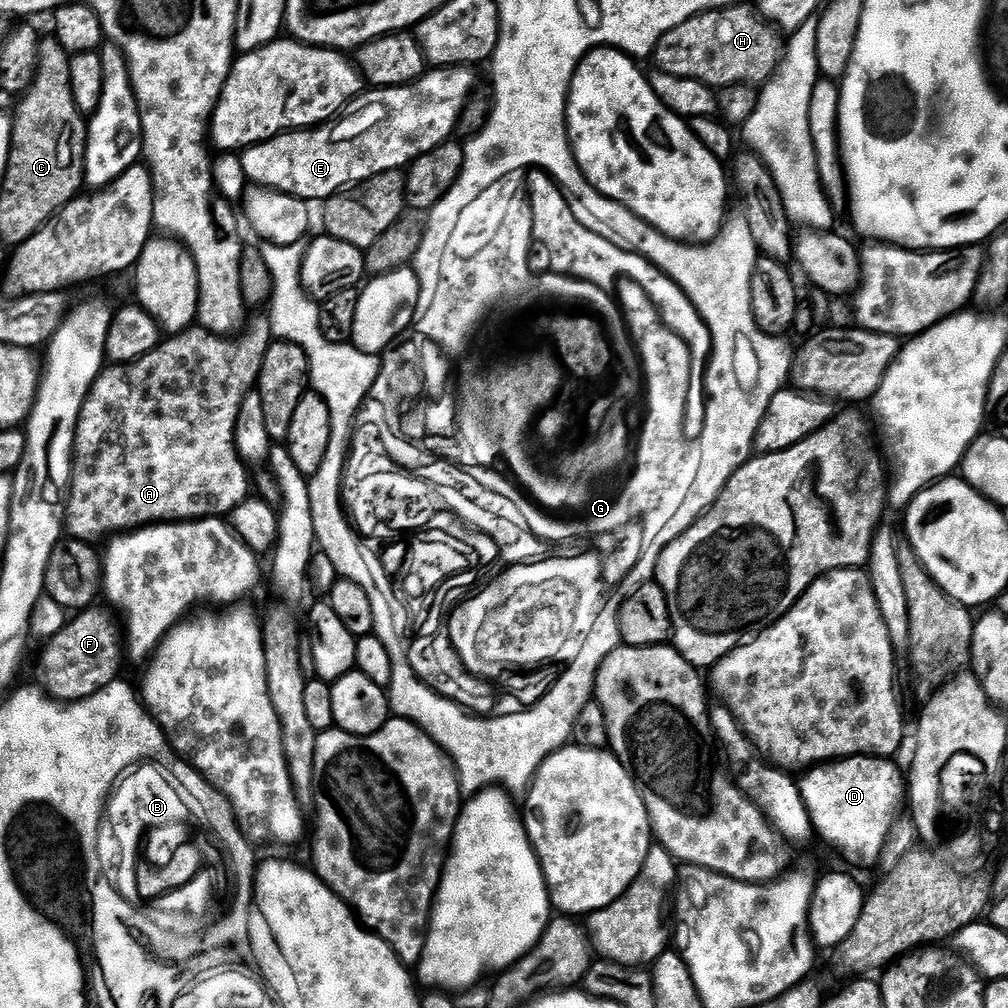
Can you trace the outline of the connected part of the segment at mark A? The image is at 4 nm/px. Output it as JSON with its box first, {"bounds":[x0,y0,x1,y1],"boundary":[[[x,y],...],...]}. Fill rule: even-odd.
{"bounds":[66,315,274,542],"boundary":[[[267,315],[256,316],[253,320],[251,317],[245,323],[242,331],[235,338],[217,336],[215,332],[208,332],[202,327],[193,326],[157,344],[155,350],[147,352],[141,360],[134,360],[130,364],[112,364],[105,367],[94,381],[89,396],[85,398],[80,421],[77,423],[74,467],[71,469],[70,483],[72,501],[68,504],[68,520],[66,516],[67,535],[78,540],[92,542],[95,541],[95,536],[105,535],[104,537],[107,537],[109,534],[122,534],[127,530],[165,522],[224,518],[233,513],[241,503],[248,500],[250,496],[248,472],[244,469],[245,461],[241,457],[240,449],[236,447],[236,423],[242,402],[248,393],[257,387],[260,372],[264,369],[266,350],[270,350],[272,343],[274,343],[274,337],[271,319]]]}

